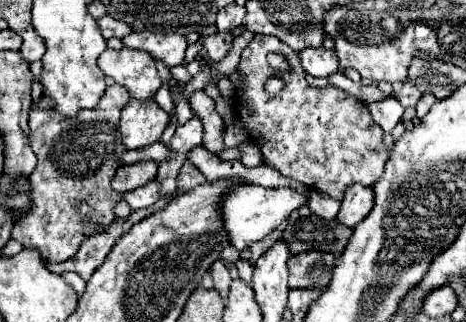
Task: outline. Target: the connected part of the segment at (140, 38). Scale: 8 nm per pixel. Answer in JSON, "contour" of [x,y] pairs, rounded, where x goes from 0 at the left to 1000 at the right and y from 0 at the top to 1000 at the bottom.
{"contour":[[[279,102],[262,121],[270,146],[318,158],[326,177],[348,183],[361,208],[378,208],[395,196],[395,158],[403,146],[403,127],[386,102]]]}

